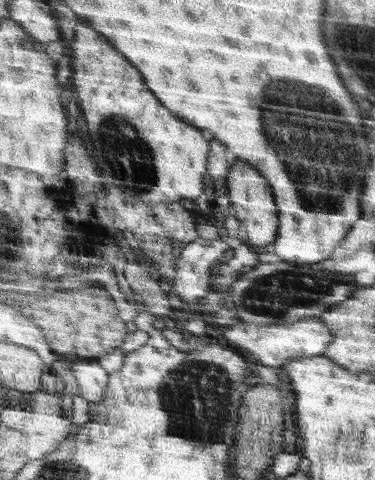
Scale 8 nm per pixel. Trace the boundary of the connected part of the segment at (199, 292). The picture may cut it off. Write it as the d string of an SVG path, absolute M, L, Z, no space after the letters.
M220 237L216 242L194 242L189 244L188 250L184 250L182 258L178 260L176 290L186 302L194 304L198 302L198 298L204 298L208 294L212 266L214 262L224 259L230 248L234 246L230 246Z

